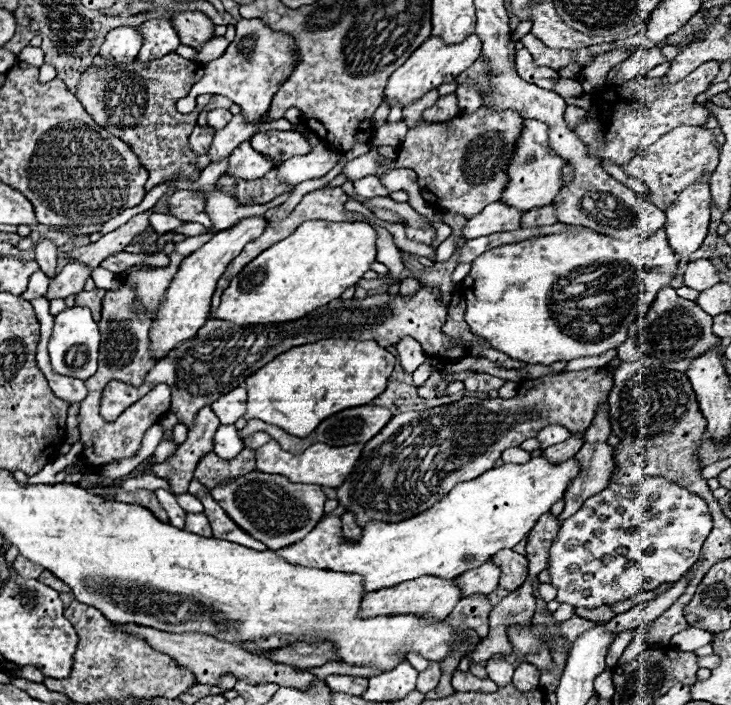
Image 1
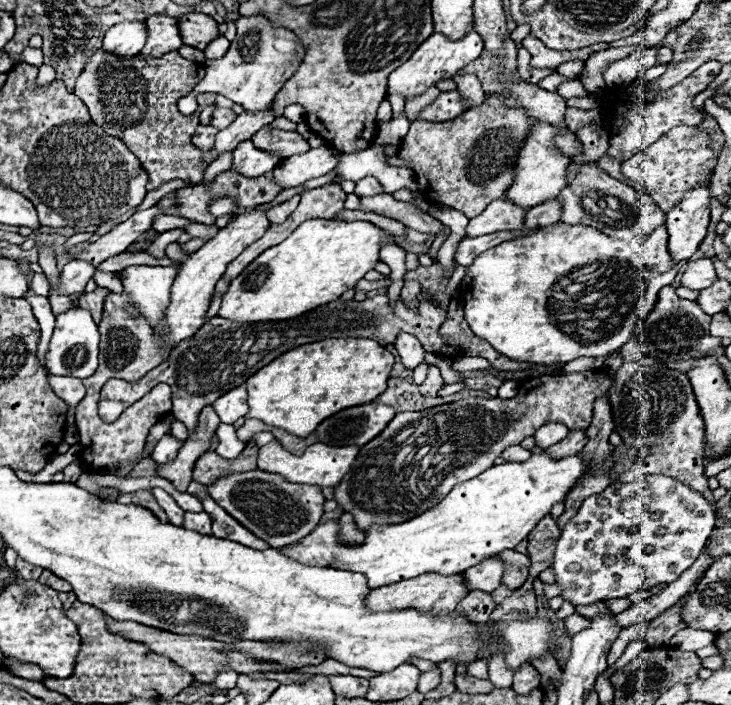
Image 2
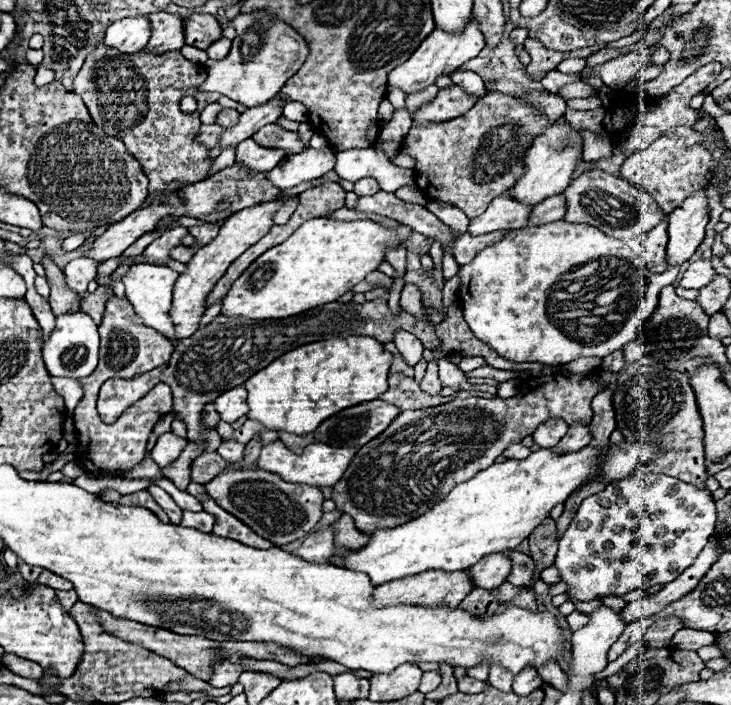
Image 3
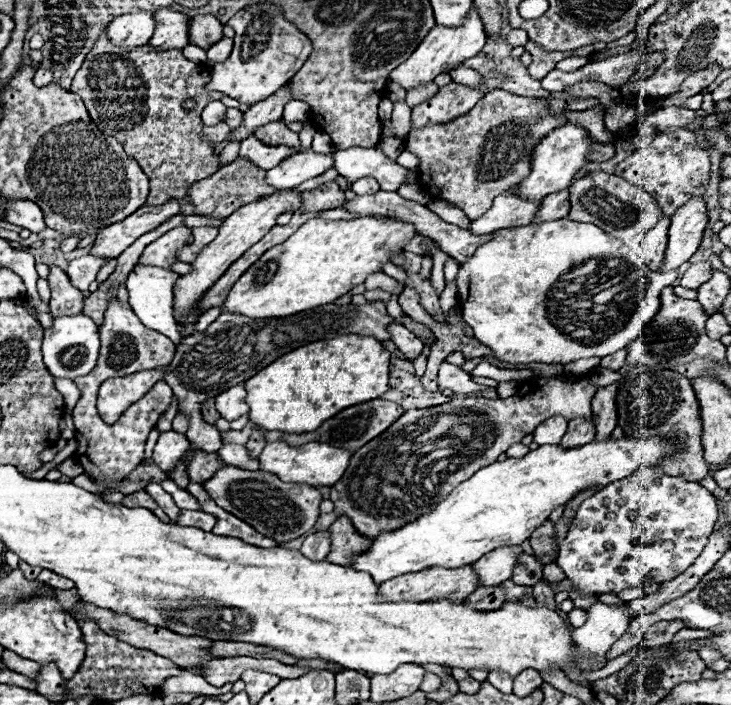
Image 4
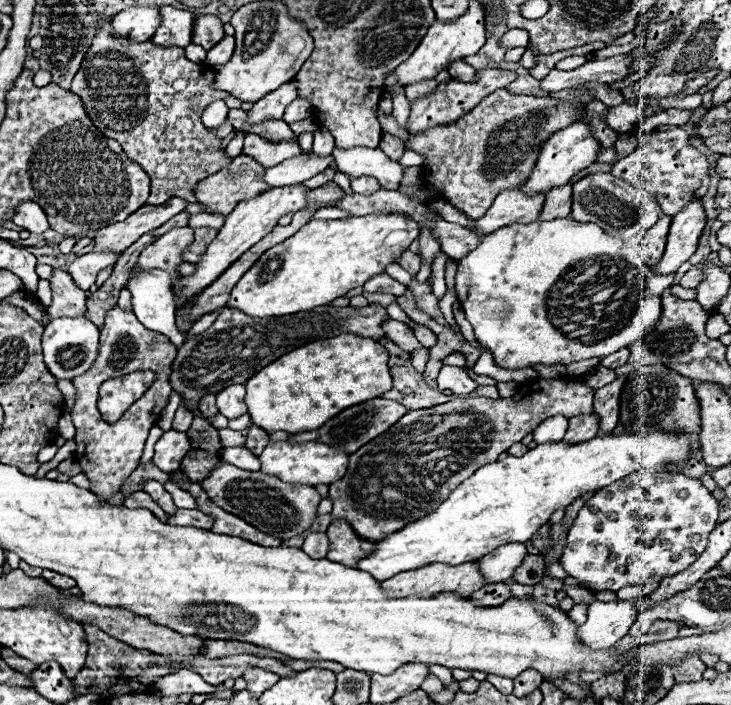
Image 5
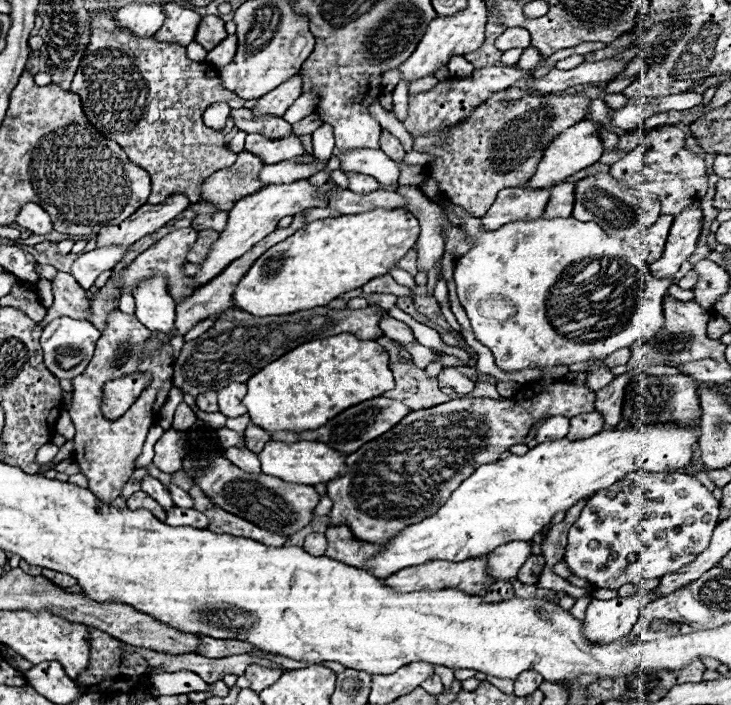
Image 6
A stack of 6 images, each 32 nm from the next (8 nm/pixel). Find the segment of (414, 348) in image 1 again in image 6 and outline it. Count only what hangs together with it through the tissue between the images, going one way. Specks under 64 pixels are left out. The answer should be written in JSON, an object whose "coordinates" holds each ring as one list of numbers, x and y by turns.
{"coordinates":[[388,314,382,316,380,328,384,330,384,336,388,336,390,340,394,340,394,342,398,342,398,344,402,344,402,346,416,344,416,338,414,338,412,330,410,330,404,322,398,322,398,320,390,318]]}

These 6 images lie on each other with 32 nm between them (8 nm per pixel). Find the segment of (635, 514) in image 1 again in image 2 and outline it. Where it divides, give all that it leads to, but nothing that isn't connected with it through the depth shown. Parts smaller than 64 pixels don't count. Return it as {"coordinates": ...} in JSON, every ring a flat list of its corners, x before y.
{"coordinates":[[644,476,632,484,612,482,604,492,590,496,582,502,578,514,562,528,560,538,554,548,552,570,562,592,564,602,574,606,588,606,616,598,628,598,642,588,654,588,658,584,670,584,678,580,684,570,688,570,700,556,712,528,714,514,710,502,692,492,688,486,672,480,668,476]]}

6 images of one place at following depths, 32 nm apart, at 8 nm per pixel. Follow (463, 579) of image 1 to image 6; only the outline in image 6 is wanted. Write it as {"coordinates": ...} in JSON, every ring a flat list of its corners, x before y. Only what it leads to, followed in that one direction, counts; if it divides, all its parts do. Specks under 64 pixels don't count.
{"coordinates":[[514,540,514,542,502,544,492,554,486,556,488,576,492,576,494,580,510,580,510,578,514,578,518,568,526,562,526,558,530,554,532,554,530,552,530,542]]}

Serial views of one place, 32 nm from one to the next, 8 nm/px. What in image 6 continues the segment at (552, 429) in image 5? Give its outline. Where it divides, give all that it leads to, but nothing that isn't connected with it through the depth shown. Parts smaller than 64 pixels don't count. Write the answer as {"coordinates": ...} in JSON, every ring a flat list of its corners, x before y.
{"coordinates":[[552,416,548,418,536,432,536,440,544,442,544,440,560,440,560,436,568,434,568,426,570,420,566,416]]}

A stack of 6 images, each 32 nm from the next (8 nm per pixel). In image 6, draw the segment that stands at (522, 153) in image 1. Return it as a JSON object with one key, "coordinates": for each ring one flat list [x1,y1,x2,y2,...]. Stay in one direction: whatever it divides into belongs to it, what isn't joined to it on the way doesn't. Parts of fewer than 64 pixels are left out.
{"coordinates":[[582,120,580,124,574,124,572,128,568,128,568,132,562,132,560,136,556,136,556,140,552,140,552,144,548,144,548,148,544,150,544,156,536,168,536,172,532,174,532,178,528,180,528,184,524,188,552,188,558,186,562,182,566,182,568,176,592,166,594,162,600,160,602,156,602,140,596,136,598,126,592,120]]}

